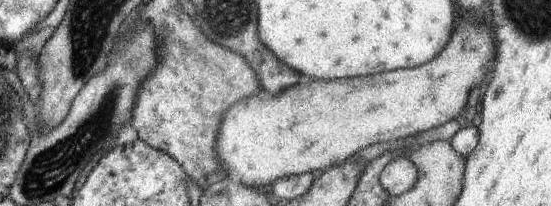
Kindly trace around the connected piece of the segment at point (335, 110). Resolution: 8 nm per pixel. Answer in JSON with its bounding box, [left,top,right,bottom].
[215,16,495,190]

